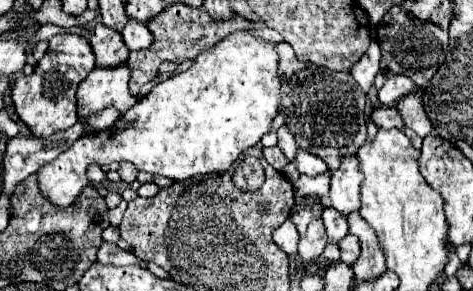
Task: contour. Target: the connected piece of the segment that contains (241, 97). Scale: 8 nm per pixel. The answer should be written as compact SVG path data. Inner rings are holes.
M231 32L213 48L201 52L189 70L161 80L147 96L137 100L137 104L129 108L129 112L125 112L109 130L81 136L81 140L61 152L51 164L41 166L37 170L39 192L57 208L69 208L91 184L91 180L87 178L87 168L91 164L107 166L113 162L131 162L137 170L159 174L175 182L205 176L209 172L223 174L241 156L241 152L255 146L271 130L279 108L281 78L275 44L253 36L251 32Z

